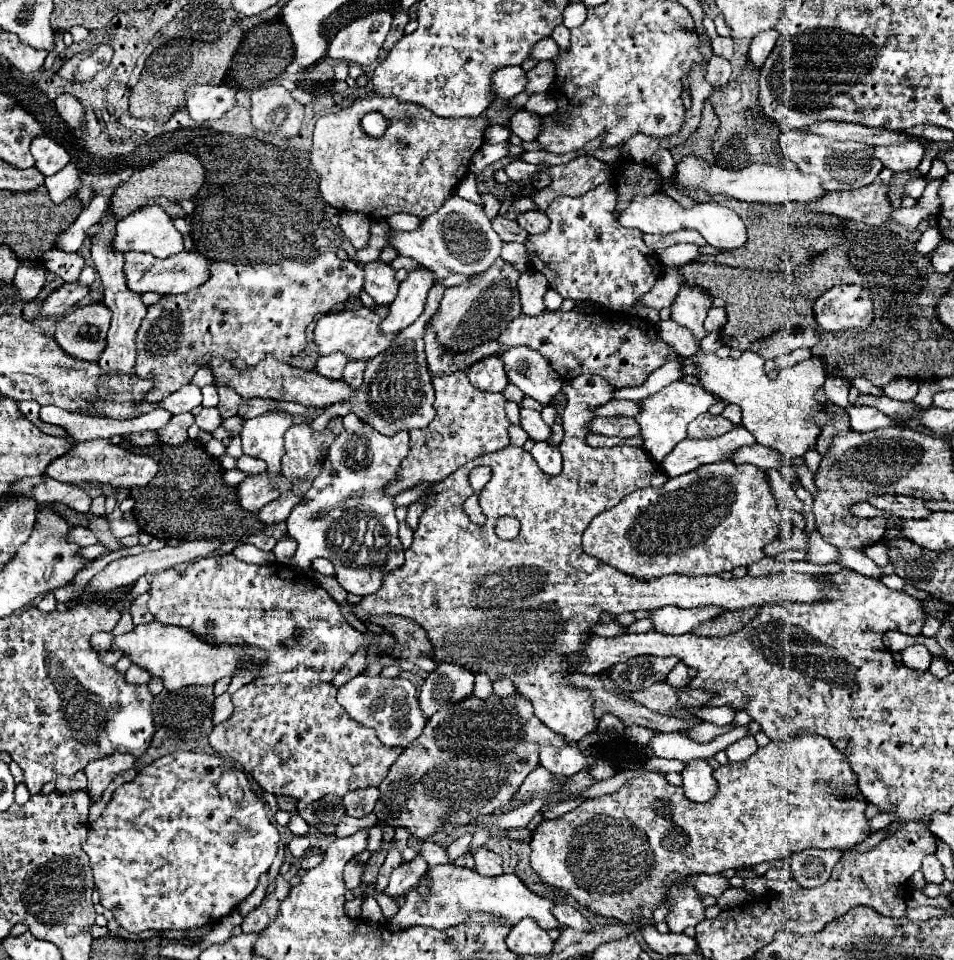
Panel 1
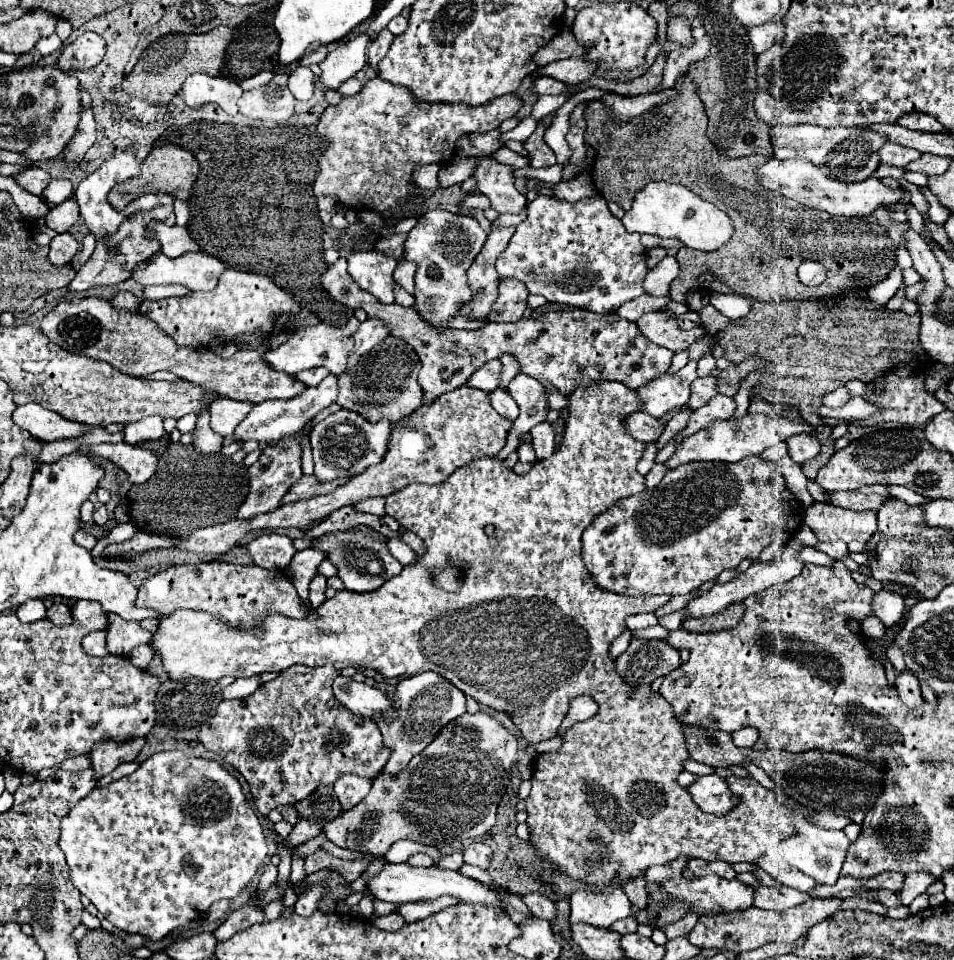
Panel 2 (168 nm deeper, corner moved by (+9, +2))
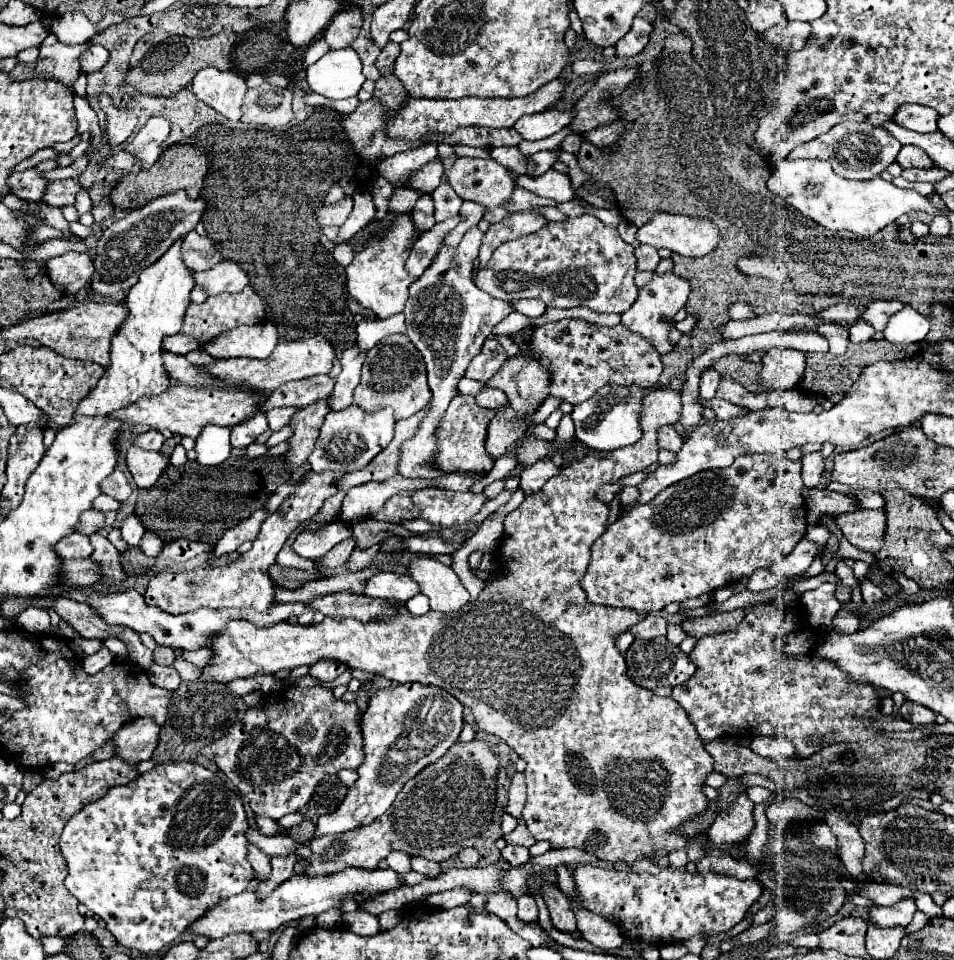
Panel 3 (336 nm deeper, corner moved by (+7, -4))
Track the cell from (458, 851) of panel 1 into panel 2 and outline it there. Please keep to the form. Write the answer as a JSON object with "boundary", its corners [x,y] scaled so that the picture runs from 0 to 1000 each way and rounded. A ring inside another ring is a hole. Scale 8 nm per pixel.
{"boundary":[[[416,876],[410,880],[410,884],[404,889],[404,893],[410,897],[410,899],[425,899],[431,891],[435,889],[447,889],[451,891],[456,899],[463,894],[463,889],[457,883],[447,880],[441,880],[441,878],[435,878],[435,876]]]}

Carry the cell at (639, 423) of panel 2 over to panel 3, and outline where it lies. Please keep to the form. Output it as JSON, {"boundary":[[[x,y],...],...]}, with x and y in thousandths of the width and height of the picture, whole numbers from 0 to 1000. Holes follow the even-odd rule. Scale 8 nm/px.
{"boundary":[[[697,443],[691,447],[691,466],[693,468],[701,468],[701,470],[710,472],[714,468],[714,464],[716,464],[716,455],[708,449],[705,443],[703,445]]]}

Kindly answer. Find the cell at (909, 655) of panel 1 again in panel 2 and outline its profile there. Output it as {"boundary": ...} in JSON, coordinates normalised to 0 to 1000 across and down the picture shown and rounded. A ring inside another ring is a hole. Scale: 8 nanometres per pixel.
{"boundary":[[[951,697],[944,699],[940,703],[940,709],[938,709],[938,716],[942,720],[942,726],[944,730],[951,734],[951,736],[961,736],[965,732],[965,720],[963,720],[963,709],[959,707],[959,703],[955,703]]]}

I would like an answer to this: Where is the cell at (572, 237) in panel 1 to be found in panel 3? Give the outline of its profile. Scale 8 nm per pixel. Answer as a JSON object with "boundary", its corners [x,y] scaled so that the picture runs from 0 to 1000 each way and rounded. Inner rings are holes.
{"boundary":[[[611,224],[611,226],[596,226],[592,230],[575,230],[569,239],[542,247],[538,251],[529,251],[523,255],[513,274],[500,282],[498,297],[519,311],[527,314],[544,314],[544,311],[567,311],[575,320],[586,320],[586,322],[596,322],[596,320],[617,320],[626,326],[655,326],[668,311],[670,301],[666,299],[666,266],[664,266],[664,255],[655,253],[647,239],[632,234],[626,226],[622,224]]]}

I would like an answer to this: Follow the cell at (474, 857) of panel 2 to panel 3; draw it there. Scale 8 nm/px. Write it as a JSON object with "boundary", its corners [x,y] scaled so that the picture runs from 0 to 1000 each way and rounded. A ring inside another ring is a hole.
{"boundary":[[[490,882],[490,884],[483,884],[483,889],[479,891],[487,901],[492,901],[492,903],[498,903],[500,901],[500,897],[502,897],[502,889],[500,889],[500,884],[498,882]]]}

